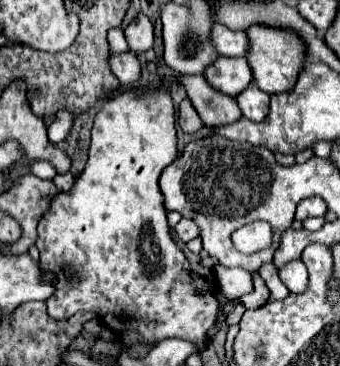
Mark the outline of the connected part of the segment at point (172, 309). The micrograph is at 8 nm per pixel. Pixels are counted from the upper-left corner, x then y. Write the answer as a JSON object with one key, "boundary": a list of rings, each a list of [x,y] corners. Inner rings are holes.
{"boundary":[[[159,83],[157,87],[151,87],[151,89],[143,89],[139,95],[129,89],[129,91],[123,91],[121,95],[115,95],[113,99],[109,99],[103,109],[97,113],[95,117],[95,125],[93,125],[93,131],[91,131],[91,147],[89,147],[89,161],[85,165],[85,171],[79,175],[79,179],[75,181],[73,189],[67,191],[67,193],[61,193],[55,197],[53,205],[51,205],[51,213],[47,211],[45,217],[41,219],[37,231],[39,231],[39,239],[37,239],[37,249],[41,253],[41,271],[43,273],[55,273],[55,295],[51,295],[47,299],[47,313],[53,317],[53,319],[69,319],[73,313],[77,311],[93,311],[97,313],[99,317],[103,317],[103,323],[111,329],[111,331],[127,331],[127,329],[137,329],[139,335],[141,335],[141,343],[155,343],[155,341],[161,341],[161,339],[167,339],[167,337],[179,337],[179,339],[185,339],[185,341],[193,341],[193,343],[199,343],[203,345],[205,341],[205,335],[207,331],[215,325],[215,319],[217,319],[217,311],[219,311],[219,305],[217,305],[217,299],[215,295],[219,293],[217,291],[217,285],[215,285],[215,279],[213,279],[213,271],[207,269],[205,273],[197,273],[195,275],[195,267],[187,261],[187,257],[183,255],[183,251],[173,243],[171,235],[169,235],[169,225],[167,225],[167,211],[165,211],[165,205],[163,205],[163,195],[161,195],[161,189],[159,189],[159,177],[161,177],[161,171],[171,165],[173,161],[177,159],[177,127],[175,127],[175,105],[173,105],[173,99],[169,95],[167,89],[163,89],[163,85]],[[65,269],[71,269],[75,277],[67,277],[65,275]],[[195,289],[203,289],[203,297],[195,297]]]}

